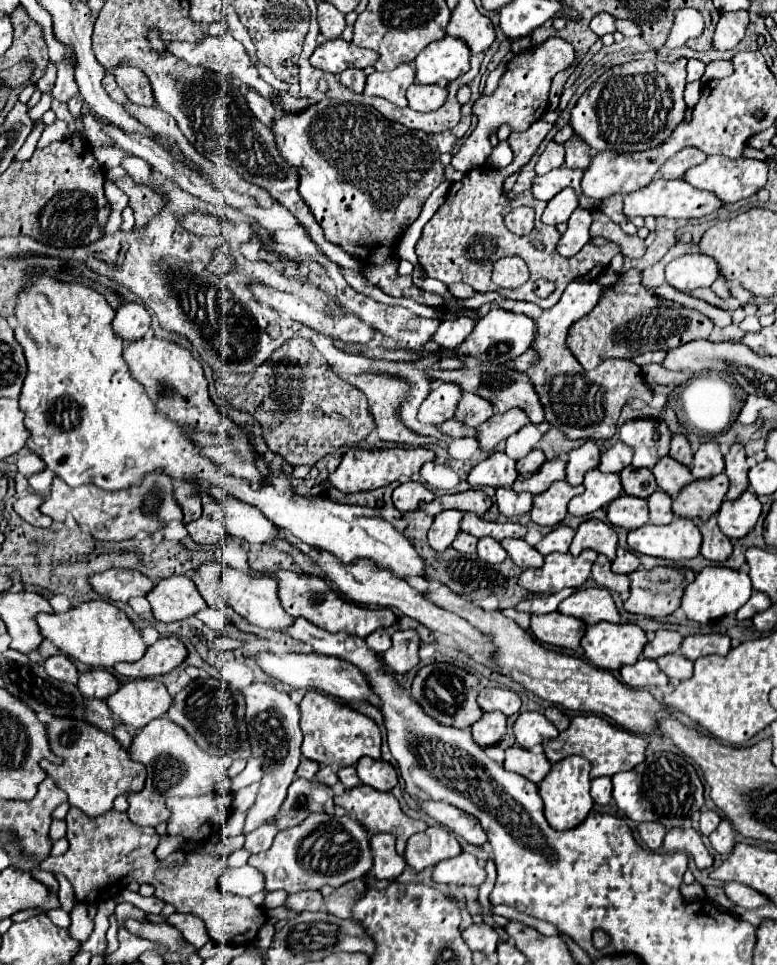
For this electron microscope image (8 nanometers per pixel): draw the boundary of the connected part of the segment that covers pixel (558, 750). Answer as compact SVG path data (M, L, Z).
M577 715L571 719L569 729L561 731L559 737L549 739L543 743L545 755L551 763L565 759L567 755L581 755L589 759L591 763L591 777L601 777L601 775L615 775L619 771L629 771L637 763L645 759L645 749L649 741L643 735L629 733L617 725L611 725L607 719L597 717L597 715Z

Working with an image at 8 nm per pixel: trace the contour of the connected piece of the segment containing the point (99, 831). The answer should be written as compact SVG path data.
M69 807L67 813L67 837L69 851L61 857L49 857L40 863L41 869L61 873L73 885L79 901L87 905L99 905L105 899L115 899L135 875L137 883L149 883L157 889L157 897L165 903L173 903L179 913L193 913L207 925L209 937L216 943L249 947L259 929L267 923L267 915L261 907L253 905L249 897L237 897L221 891L217 879L227 867L227 859L211 853L185 853L173 851L165 861L155 857L159 833L153 827L137 827L127 813L115 809L99 817L89 817L81 809Z

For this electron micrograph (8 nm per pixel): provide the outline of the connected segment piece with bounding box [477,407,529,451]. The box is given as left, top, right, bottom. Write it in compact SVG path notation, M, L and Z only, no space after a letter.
M519 407L503 413L503 415L495 413L481 427L477 427L477 433L479 433L477 439L481 443L481 449L493 451L501 441L505 441L509 435L517 433L527 423L529 423L529 417Z

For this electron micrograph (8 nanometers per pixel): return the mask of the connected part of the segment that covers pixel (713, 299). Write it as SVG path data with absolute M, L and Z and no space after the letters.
M698 288L690 292L696 298L703 299L711 305L721 307L728 310L729 307L724 303L723 299L717 297L710 288Z

